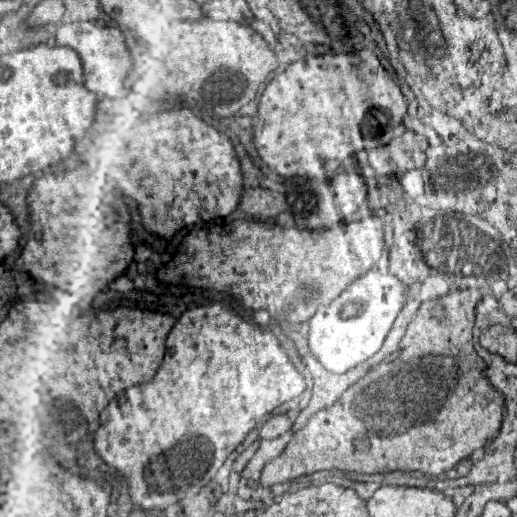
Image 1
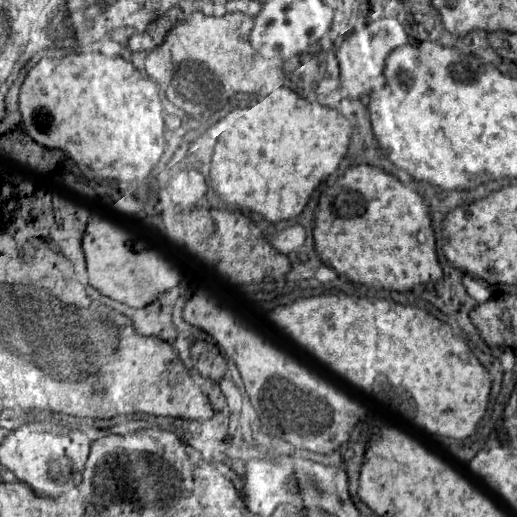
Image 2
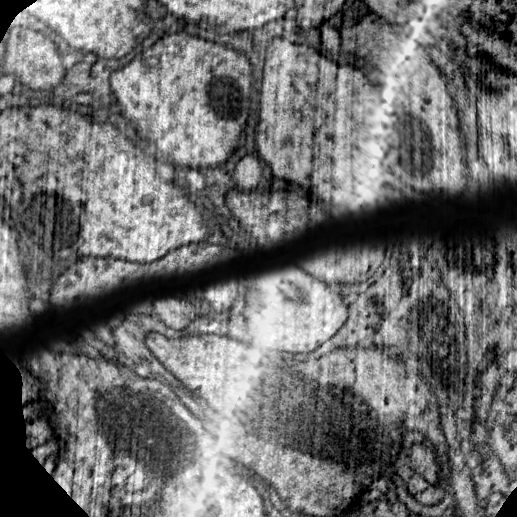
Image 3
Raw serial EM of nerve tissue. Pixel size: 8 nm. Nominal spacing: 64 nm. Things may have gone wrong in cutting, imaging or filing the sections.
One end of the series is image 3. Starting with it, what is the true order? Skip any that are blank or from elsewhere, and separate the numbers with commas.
3, 2, 1

